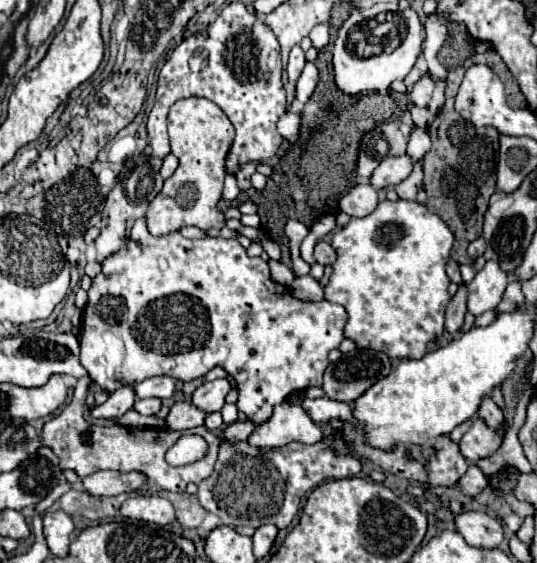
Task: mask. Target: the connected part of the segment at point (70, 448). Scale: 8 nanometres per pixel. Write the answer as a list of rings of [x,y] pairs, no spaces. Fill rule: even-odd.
[[[84,376],[78,380],[76,388],[74,388],[74,396],[72,402],[54,418],[50,418],[44,428],[42,428],[42,444],[50,450],[54,450],[54,454],[60,458],[60,468],[62,470],[74,470],[80,478],[94,474],[96,470],[118,470],[118,472],[142,472],[146,474],[146,484],[150,490],[168,490],[168,492],[184,492],[186,486],[190,482],[200,484],[202,480],[206,480],[212,470],[214,470],[214,462],[218,456],[218,446],[220,440],[218,436],[214,436],[206,426],[198,426],[192,430],[184,430],[184,432],[174,432],[170,428],[128,428],[128,426],[108,426],[108,424],[94,424],[88,414],[86,414],[86,396],[88,390],[94,382]],[[186,434],[200,434],[210,450],[206,454],[204,460],[188,464],[188,466],[180,466],[174,468],[170,466],[164,456],[168,452],[168,448],[182,436]]]

